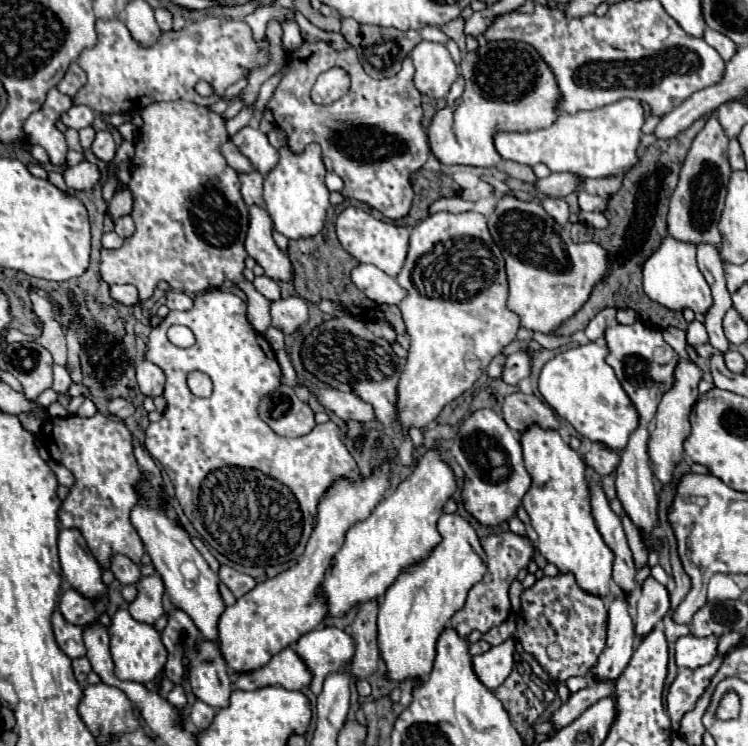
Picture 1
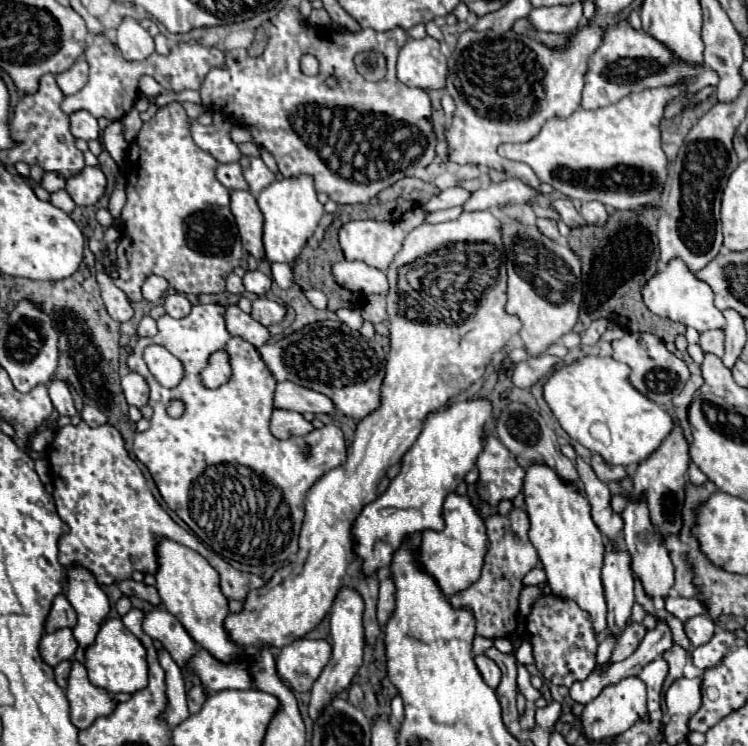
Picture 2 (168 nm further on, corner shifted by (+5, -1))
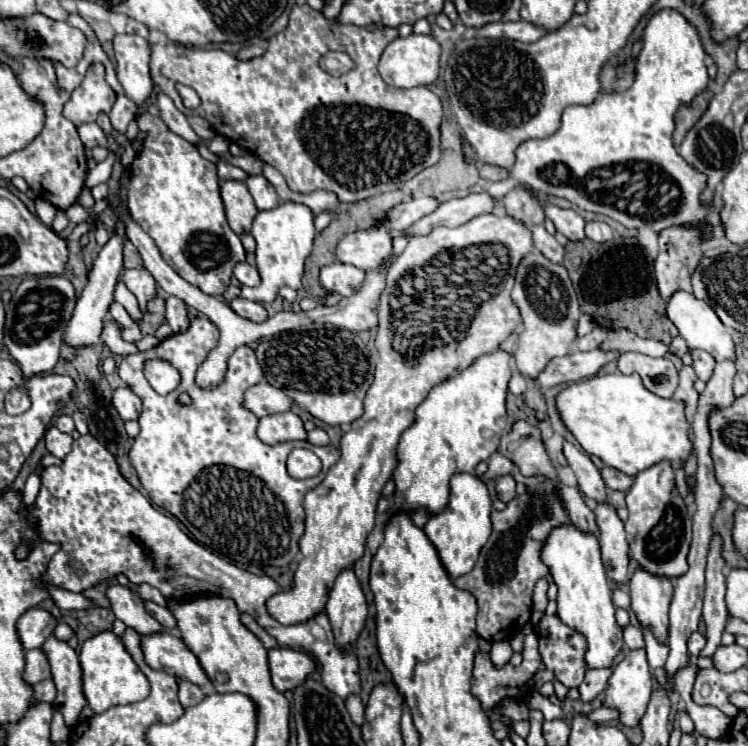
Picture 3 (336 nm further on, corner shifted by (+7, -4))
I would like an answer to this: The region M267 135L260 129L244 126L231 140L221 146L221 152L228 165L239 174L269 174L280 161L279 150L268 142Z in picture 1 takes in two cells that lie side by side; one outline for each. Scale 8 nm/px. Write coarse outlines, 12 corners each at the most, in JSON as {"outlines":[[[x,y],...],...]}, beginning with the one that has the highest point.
{"outlines":[[[248,125],[231,139],[262,177],[280,161],[279,150]],[[231,140],[221,152],[228,165],[239,174],[256,172]]]}

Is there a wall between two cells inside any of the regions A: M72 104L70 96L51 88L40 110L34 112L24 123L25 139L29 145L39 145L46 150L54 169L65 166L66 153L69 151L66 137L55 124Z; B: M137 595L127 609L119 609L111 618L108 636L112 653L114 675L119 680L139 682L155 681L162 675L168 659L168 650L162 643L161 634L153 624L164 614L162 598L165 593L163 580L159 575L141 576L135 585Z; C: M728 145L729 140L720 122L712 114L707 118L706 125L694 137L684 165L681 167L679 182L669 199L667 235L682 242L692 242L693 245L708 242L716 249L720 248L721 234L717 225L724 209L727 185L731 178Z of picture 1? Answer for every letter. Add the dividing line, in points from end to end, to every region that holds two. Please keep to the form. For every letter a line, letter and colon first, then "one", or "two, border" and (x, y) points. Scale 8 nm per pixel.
A: one
B: two, border (127, 608), (127, 611), (136, 620), (152, 625)
C: one

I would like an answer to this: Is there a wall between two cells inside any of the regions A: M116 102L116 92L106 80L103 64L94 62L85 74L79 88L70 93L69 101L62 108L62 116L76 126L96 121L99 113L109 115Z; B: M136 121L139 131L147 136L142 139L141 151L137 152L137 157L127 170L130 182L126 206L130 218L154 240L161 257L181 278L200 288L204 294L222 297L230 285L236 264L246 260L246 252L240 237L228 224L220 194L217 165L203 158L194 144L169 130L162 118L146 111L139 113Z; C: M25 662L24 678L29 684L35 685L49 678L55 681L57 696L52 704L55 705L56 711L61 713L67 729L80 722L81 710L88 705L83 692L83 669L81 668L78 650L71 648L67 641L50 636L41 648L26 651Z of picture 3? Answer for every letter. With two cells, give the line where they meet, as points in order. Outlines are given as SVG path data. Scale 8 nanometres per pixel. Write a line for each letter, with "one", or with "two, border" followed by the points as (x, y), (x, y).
A: one
B: one
C: two, border (40, 648), (46, 655), (52, 677)

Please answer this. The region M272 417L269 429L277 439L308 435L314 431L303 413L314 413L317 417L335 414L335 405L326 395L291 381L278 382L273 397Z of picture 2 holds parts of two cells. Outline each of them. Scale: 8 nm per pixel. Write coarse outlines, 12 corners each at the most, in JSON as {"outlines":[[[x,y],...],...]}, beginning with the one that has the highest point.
{"outlines":[[[291,381],[278,382],[274,409],[335,414],[326,395]],[[274,409],[269,429],[283,440],[314,431],[301,413]]]}

